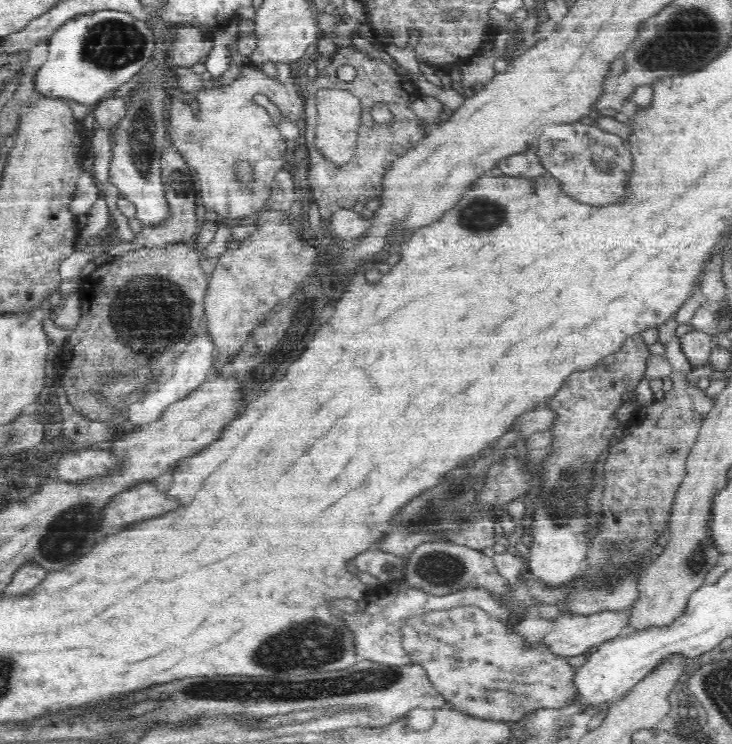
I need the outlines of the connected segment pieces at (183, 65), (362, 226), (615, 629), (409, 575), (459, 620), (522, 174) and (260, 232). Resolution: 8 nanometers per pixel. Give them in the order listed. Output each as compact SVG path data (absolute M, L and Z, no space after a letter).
M185 25L176 29L176 40L171 45L168 55L172 62L184 71L200 62L204 56L208 56L214 43L208 33L200 31L200 27Z
M341 209L334 212L328 227L326 224L321 224L320 234L334 233L338 236L339 242L358 239L371 228L368 224L370 221L360 217L360 213L356 213L353 209Z
M604 609L586 615L560 613L554 620L546 620L536 614L525 616L517 625L526 632L526 636L534 636L534 640L554 640L554 648L558 652L566 652L566 656L588 655L592 646L600 646L602 642L624 633L628 627L630 610Z
M426 542L418 545L410 554L404 566L403 580L432 596L446 596L466 588L487 590L495 600L500 600L510 592L511 582L496 571L492 557L458 543Z
M464 605L410 616L401 626L401 639L412 664L427 672L427 678L448 707L468 715L485 720L520 722L540 710L564 709L566 704L578 699L578 688L573 682L576 667L570 666L566 658L554 655L548 645L526 645L524 636L512 630L513 624L498 620L490 612L476 605Z
M534 145L524 152L499 160L497 167L506 176L530 180L543 177L547 171L537 157Z
M266 210L258 214L254 225L258 230L248 238L238 242L234 248L229 249L222 257L215 261L216 269L208 277L207 292L204 297L204 328L209 332L213 346L216 346L216 364L226 366L240 352L243 344L247 342L252 330L267 318L266 314L282 300L286 301L293 296L302 282L313 274L319 273L322 260L317 250L302 240L302 229L297 222L289 220L282 211Z

